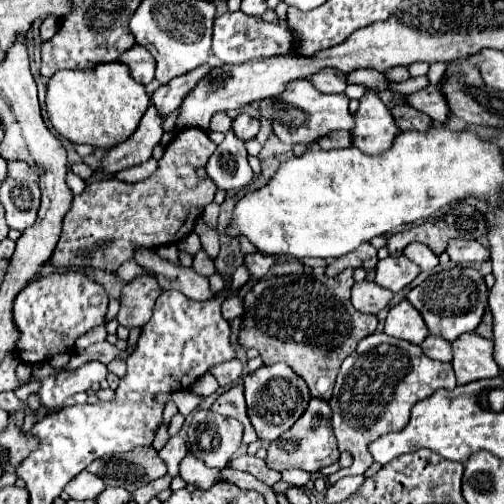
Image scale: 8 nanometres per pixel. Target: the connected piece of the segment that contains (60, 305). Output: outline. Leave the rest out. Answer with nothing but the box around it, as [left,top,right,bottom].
[13,273,107,363]

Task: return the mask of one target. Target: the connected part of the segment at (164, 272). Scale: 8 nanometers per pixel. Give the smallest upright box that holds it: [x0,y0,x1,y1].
[135,251,215,301]

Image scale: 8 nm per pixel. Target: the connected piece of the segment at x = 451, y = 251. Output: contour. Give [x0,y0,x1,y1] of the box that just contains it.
[447,239,489,263]

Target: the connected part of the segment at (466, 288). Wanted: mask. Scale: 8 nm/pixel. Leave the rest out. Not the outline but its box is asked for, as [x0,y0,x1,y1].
[407,269,487,341]

